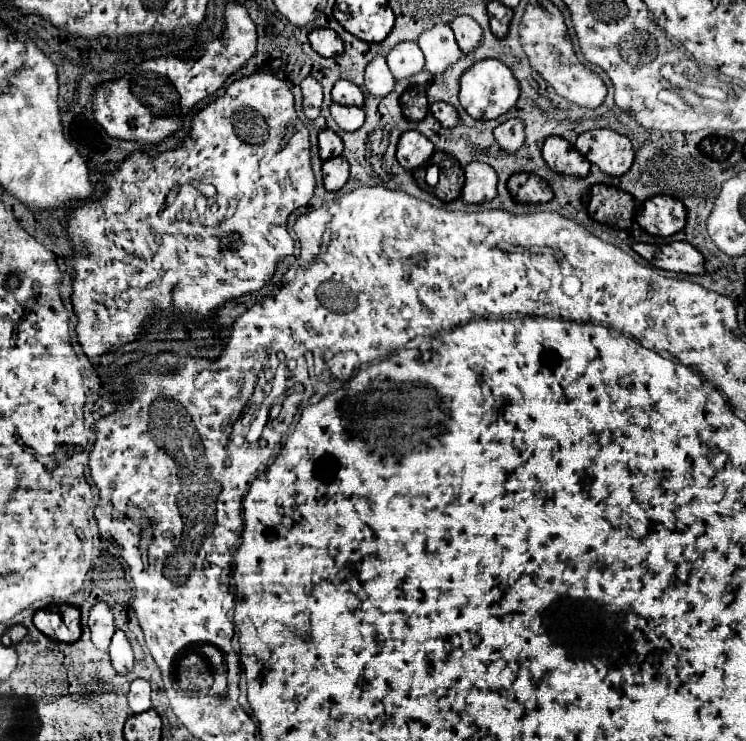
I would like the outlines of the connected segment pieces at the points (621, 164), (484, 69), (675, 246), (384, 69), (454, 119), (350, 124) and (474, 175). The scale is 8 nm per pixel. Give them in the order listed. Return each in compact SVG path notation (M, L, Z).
M608 128L582 132L578 136L576 148L582 152L582 156L586 156L586 160L600 166L606 174L612 176L622 176L634 160L632 142Z
M496 58L476 62L460 78L460 94L458 94L460 104L472 118L478 118L478 120L492 120L508 112L516 104L518 96L520 96L520 88L514 74L506 64L502 64Z
M668 242L668 244L634 244L634 252L646 258L650 264L662 270L672 270L680 274L704 274L704 256L688 242Z
M376 56L374 60L368 62L366 72L364 72L364 86L370 94L374 96L386 96L388 92L392 92L396 80L384 60L384 56Z
M434 102L430 104L430 112L432 116L444 126L444 128L454 128L458 124L458 112L454 106L446 104L446 102Z
M332 104L330 106L332 118L338 122L340 128L344 130L358 130L364 124L364 110L356 106L342 106L342 104Z
M470 162L464 166L464 188L462 198L466 204L480 204L492 200L496 196L496 172L490 164L484 162Z

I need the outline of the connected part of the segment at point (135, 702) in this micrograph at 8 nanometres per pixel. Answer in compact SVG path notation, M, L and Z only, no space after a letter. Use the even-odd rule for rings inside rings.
M134 680L130 684L128 704L130 704L134 714L140 714L140 712L146 712L146 710L152 708L152 704L150 704L150 684L146 680Z

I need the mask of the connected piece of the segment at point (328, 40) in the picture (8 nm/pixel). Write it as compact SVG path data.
M316 28L316 30L310 32L308 38L310 38L310 46L318 54L322 54L324 58L332 58L332 56L342 54L344 44L342 44L340 36L334 30L330 30L330 28Z

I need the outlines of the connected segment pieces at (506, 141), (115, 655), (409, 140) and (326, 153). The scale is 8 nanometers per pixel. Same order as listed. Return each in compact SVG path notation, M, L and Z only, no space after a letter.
M510 118L494 128L494 136L506 152L516 152L524 144L524 124L520 118Z
M116 630L116 634L112 636L110 658L112 658L112 666L116 668L118 674L128 674L134 666L132 646L130 646L130 642L122 630Z
M408 130L402 134L398 142L398 162L406 170L416 170L418 166L424 166L434 152L434 144L420 132Z
M320 130L318 136L318 148L320 148L320 158L328 160L334 156L340 156L344 150L344 142L340 140L340 136L334 130Z

